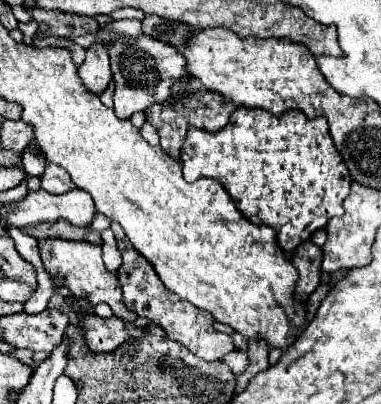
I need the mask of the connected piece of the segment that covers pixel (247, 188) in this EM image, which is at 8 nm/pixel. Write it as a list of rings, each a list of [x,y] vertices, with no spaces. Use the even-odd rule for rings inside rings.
[[[240,106],[232,112],[230,122],[218,132],[206,132],[198,128],[190,128],[182,146],[182,166],[186,182],[194,182],[202,176],[210,176],[218,180],[236,208],[252,222],[266,224],[276,230],[278,246],[292,252],[304,240],[310,240],[312,232],[326,226],[332,216],[342,216],[342,202],[350,194],[350,174],[348,168],[338,154],[332,136],[328,132],[326,118],[318,116],[314,120],[306,118],[298,110],[290,110],[282,116],[274,116],[260,108]]]

